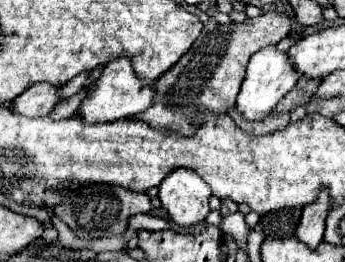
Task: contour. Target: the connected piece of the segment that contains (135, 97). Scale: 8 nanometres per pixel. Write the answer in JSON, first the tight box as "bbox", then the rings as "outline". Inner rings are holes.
{"bbox":[78,58,156,122],"outline":[[[116,58],[116,60],[106,64],[106,68],[104,68],[100,80],[98,80],[96,90],[90,92],[84,98],[78,112],[84,116],[84,122],[112,122],[112,120],[118,120],[118,118],[136,116],[142,110],[152,106],[152,100],[156,96],[154,84],[156,84],[156,80],[146,82],[144,78],[140,78],[136,74],[130,58]]]}

